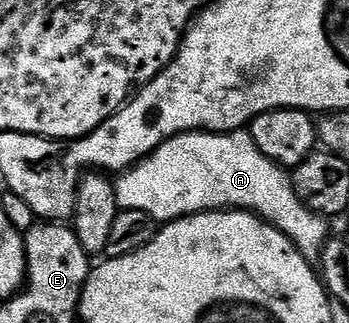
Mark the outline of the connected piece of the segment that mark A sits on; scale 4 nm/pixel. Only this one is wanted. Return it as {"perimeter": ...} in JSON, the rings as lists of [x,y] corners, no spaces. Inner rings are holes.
{"perimeter":[[[195,131],[182,133],[179,137],[170,137],[149,157],[125,170],[117,178],[114,190],[119,210],[139,209],[152,215],[159,223],[176,221],[180,217],[189,217],[192,213],[229,208],[245,209],[247,213],[254,213],[272,227],[279,229],[311,263],[317,262],[322,248],[331,236],[330,229],[326,226],[329,225],[327,218],[316,215],[311,209],[304,207],[304,203],[300,203],[291,174],[281,165],[272,163],[272,159],[268,159],[268,155],[264,155],[264,151],[256,147],[256,143],[246,131],[236,133]]]}

